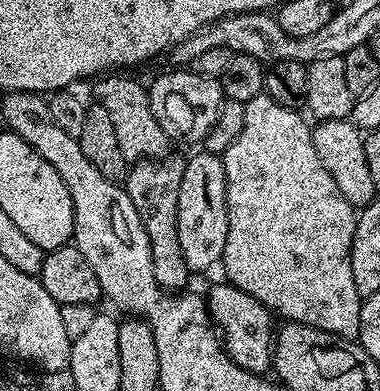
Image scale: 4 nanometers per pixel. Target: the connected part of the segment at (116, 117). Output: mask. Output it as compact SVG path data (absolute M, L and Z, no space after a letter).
M110 72L93 83L93 101L108 111L116 132L116 141L120 144L120 153L128 164L167 157L169 150L166 149L172 146L172 140L164 132L164 128L160 128L156 116L152 116L147 87L141 86L134 78L125 78L122 74L125 73Z

